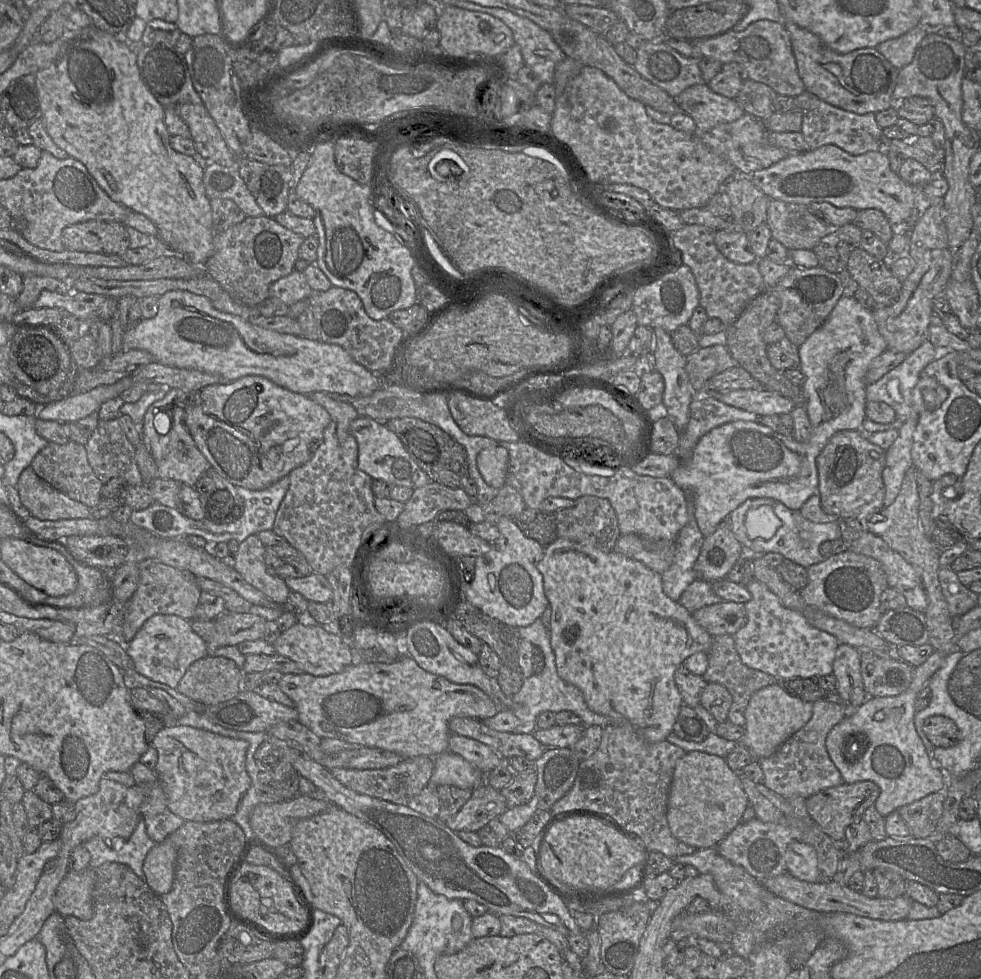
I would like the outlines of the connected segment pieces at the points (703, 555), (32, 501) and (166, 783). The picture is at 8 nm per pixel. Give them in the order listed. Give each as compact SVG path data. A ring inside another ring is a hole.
M728 521L705 537L694 570L697 578L709 583L725 579L735 563L744 554L744 547L736 539Z
M30 466L21 472L16 488L21 503L32 516L40 520L79 519L91 516L91 509L87 505L53 488Z
M185 725L164 726L150 743L158 752L155 768L169 810L185 822L230 819L252 785L246 771L248 743Z

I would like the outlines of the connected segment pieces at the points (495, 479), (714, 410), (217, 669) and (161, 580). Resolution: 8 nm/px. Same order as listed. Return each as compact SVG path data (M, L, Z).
M503 445L483 449L476 462L479 472L489 486L500 489L505 485L509 452Z
M697 395L690 404L690 420L684 431L680 432L679 446L676 455L683 460L689 459L693 449L702 436L707 434L712 429L721 426L725 423L734 422L738 420L759 422L762 416L754 413L744 411L742 409L729 406L712 396Z
M206 656L189 666L176 689L200 705L216 705L240 693L243 675L234 661Z
M155 559L138 562L139 583L136 591L126 604L121 627L121 643L129 643L142 625L156 614L176 615L186 620L193 620L201 590L195 577Z

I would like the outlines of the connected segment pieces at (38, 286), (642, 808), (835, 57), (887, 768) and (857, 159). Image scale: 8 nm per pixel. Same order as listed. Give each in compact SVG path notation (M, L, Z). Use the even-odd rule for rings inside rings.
M25 276L23 277L22 291L15 301L20 310L32 308L43 291L60 294L72 293L70 283L69 281L62 281L52 277Z
M608 724L603 727L598 749L591 757L580 762L577 776L571 789L550 809L551 815L572 810L594 810L609 817L626 831L634 834L649 852L660 852L669 858L692 854L696 848L673 836L667 822L667 803L670 784L676 762L687 752L667 740L649 743L631 724Z
M783 20L787 30L797 72L805 90L821 101L856 114L877 113L895 106L893 91L898 72L877 48L860 48L840 54L828 48L821 39L795 23Z
M935 650L920 666L915 667L913 679L906 691L898 696L868 697L858 708L835 725L826 737L826 750L844 783L872 781L880 788L873 806L883 817L923 797L944 792L944 781L940 770L930 764L928 753L916 731L914 716L918 694L928 685L931 677L942 666L950 652ZM861 737L865 747L857 759L849 761L844 755L845 743Z
M835 145L789 153L784 159L748 177L770 199L803 205L827 202L838 208L851 207L855 210L878 209L896 228L908 222L919 193L923 193L927 199L942 200L949 189L948 181L942 175L934 175L925 186L905 182L890 168L884 150L854 156Z

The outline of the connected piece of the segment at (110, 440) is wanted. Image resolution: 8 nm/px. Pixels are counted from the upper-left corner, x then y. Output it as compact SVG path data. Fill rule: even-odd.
M118 419L100 420L85 447L89 464L103 484L116 477L122 478L127 486L144 482L136 462L136 447L128 440Z

